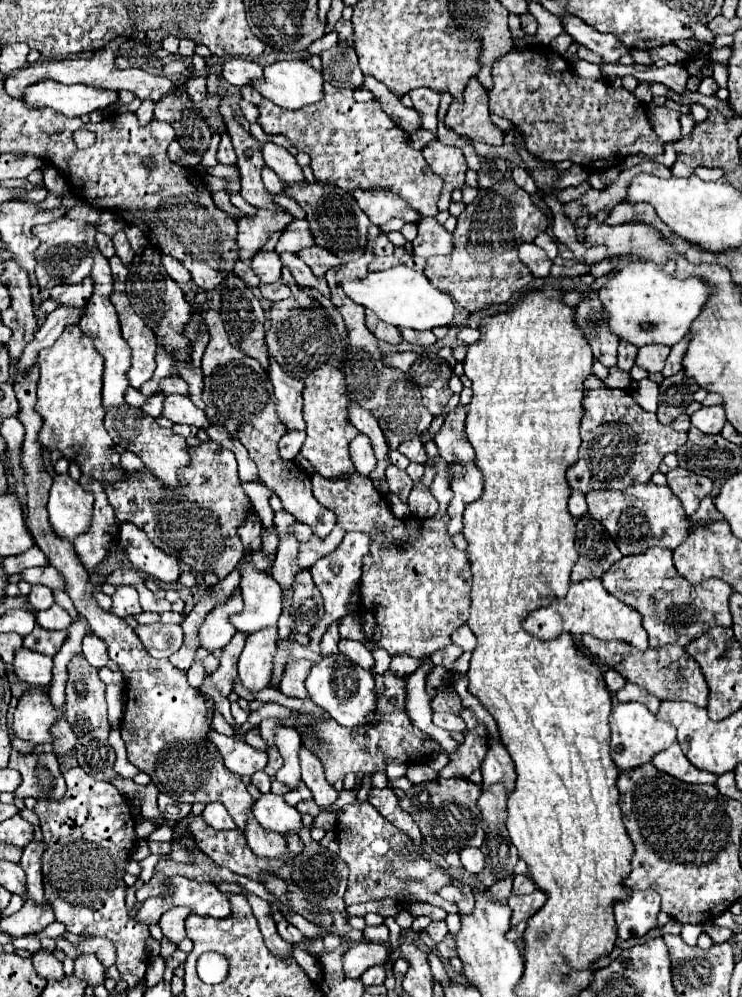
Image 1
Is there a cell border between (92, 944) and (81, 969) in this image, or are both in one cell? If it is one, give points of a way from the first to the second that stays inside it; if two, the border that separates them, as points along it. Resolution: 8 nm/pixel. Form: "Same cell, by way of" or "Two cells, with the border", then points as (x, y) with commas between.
Two cells, with the border (84, 952), (86, 954), (95, 954), (98, 957), (99, 961), (103, 964), (104, 967), (104, 979)

